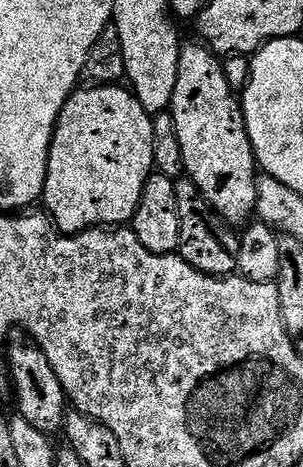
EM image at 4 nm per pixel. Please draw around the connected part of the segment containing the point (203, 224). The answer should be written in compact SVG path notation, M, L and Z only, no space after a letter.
M189 177L176 181L177 212L181 216L181 240L178 255L184 258L194 270L208 274L214 278L225 278L234 275L239 268L239 239L240 235L228 226L201 196L201 188L193 184Z

